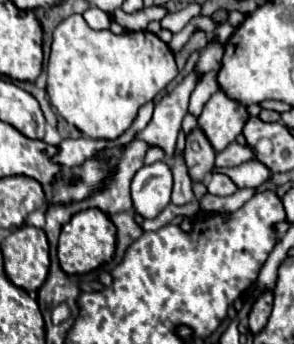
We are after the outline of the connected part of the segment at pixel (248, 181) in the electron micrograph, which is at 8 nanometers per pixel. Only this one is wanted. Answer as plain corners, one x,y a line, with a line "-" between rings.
252,159
248,163
238,165
238,167
222,169
214,167
212,173
217,172
226,173
238,187
250,187
250,189
256,189
270,179
268,167
264,167
264,163
260,163
258,159

